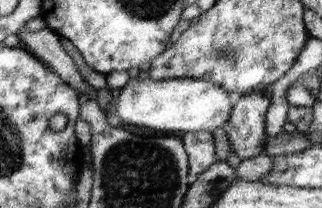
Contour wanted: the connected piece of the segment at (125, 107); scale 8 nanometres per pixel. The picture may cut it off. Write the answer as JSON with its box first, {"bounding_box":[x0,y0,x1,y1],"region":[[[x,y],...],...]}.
{"bounding_box":[115,77,235,135],"region":[[[131,77],[121,90],[116,100],[115,114],[120,117],[123,125],[145,126],[147,130],[166,130],[170,135],[175,135],[177,131],[212,133],[216,128],[225,128],[235,101],[230,92],[212,82],[192,78],[156,81]]]}

